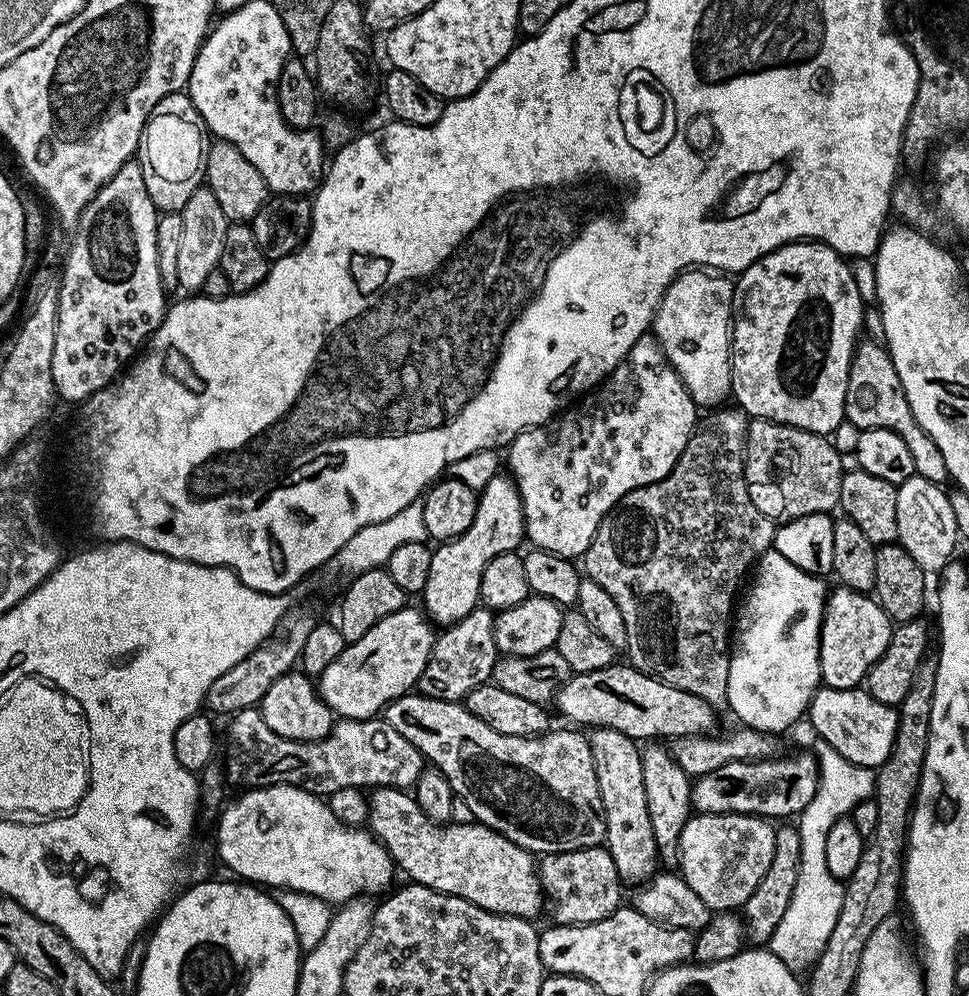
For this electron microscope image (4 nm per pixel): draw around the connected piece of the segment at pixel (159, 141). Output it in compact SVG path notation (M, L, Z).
M187 91L171 92L148 115L148 125L140 135L138 163L142 182L146 182L146 194L150 194L150 202L161 213L183 212L190 194L201 188L206 155L204 136L206 129Z

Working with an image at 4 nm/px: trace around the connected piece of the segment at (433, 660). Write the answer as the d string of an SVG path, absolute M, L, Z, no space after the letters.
M477 606L466 618L447 625L437 635L426 670L420 675L419 691L430 698L463 701L479 684L489 683L496 670L498 653L494 642L493 609Z

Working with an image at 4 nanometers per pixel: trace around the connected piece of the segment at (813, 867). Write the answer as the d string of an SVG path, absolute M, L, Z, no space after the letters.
M821 736L811 737L811 751L818 757L820 785L810 801L810 806L802 810L798 817L801 836L801 860L797 868L797 882L790 897L786 914L774 930L770 950L778 959L797 974L804 974L822 954L834 926L838 922L840 907L844 901L844 884L834 874L826 862L826 834L830 826L847 817L863 800L873 799L876 791L876 774L873 769L863 768L838 754L834 746L827 744Z

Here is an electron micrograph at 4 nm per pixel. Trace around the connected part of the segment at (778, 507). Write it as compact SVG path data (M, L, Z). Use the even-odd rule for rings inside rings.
M752 418L748 421L744 480L754 506L758 506L764 516L793 520L806 514L831 513L840 502L840 487L845 474L841 459L841 453L837 452L831 439L816 432L775 424L772 420Z

